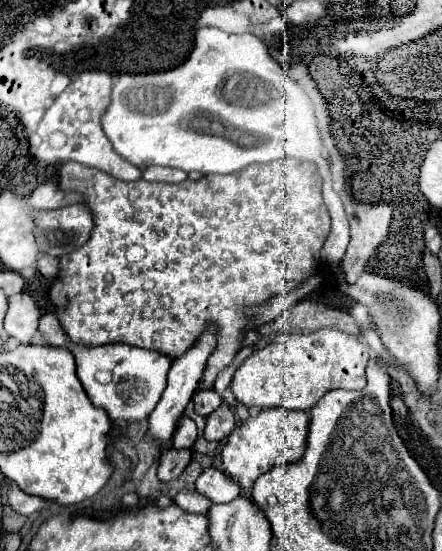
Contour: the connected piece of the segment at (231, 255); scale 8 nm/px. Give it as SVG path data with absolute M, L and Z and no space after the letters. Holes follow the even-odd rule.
M319 93L319 99L312 100L314 104L314 116L316 116L316 126L318 126L318 134L320 134L320 154L322 158L318 158L318 162L312 162L312 160L300 160L300 158L278 158L278 160L272 160L272 162L252 162L250 166L246 166L244 170L240 172L234 172L229 174L208 174L202 175L200 180L192 182L192 180L184 180L184 182L178 182L178 184L154 184L154 182L146 182L146 180L138 180L138 182L124 182L124 180L118 180L118 178L110 178L110 176L102 176L106 172L100 172L96 168L88 168L88 166L82 166L78 162L66 162L62 168L60 168L60 186L64 190L74 190L74 192L84 192L84 204L94 212L94 220L96 220L96 226L92 230L92 236L90 240L74 250L72 254L68 256L62 256L60 258L60 276L58 276L58 282L54 284L52 288L52 302L56 304L58 308L58 320L60 324L64 326L66 334L70 336L70 340L74 344L94 344L94 346L102 346L102 344L110 344L110 342L122 342L122 344L130 344L130 346L140 346L140 348L150 348L150 350L158 350L158 352L164 352L168 354L170 358L172 356L182 356L190 346L192 342L196 342L196 338L200 336L200 328L206 326L208 320L216 322L220 326L220 338L218 338L218 346L216 350L212 352L212 356L208 358L208 366L204 370L204 376L202 376L202 388L212 388L214 386L214 380L216 376L220 374L220 370L224 366L228 366L236 352L238 352L238 342L240 342L240 334L244 334L244 308L246 306L252 306L252 304L262 304L266 302L268 298L272 298L274 294L280 294L280 292L290 292L299 286L300 282L314 272L314 266L319 264L322 260L322 244L326 242L330 230L332 230L332 218L330 218L330 212L328 212L328 206L324 204L324 180L320 180L320 174L318 174L318 164L320 162L328 162L328 168L330 168L330 176L332 176L332 190L340 196L342 200L342 208L344 208L344 160L343 158L336 158L330 162L330 154L326 158L326 150L334 150L334 144L330 140L330 116L328 112L328 103L322 94ZM76 282L82 282L80 286L80 292L78 296L72 296L68 290L70 286L74 286Z

